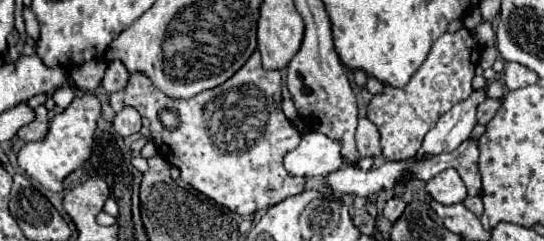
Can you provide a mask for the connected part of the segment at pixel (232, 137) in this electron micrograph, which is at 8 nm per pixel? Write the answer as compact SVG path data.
M255 51L247 63L223 85L213 87L189 101L169 99L165 93L153 87L153 83L143 73L131 73L125 89L111 95L111 107L119 111L121 107L135 107L151 123L151 137L157 153L171 165L179 167L181 179L189 183L199 193L207 195L215 203L227 207L239 215L253 215L261 209L269 209L279 201L297 195L305 189L305 177L293 177L283 167L283 157L293 151L301 135L291 125L291 121L281 111L281 73L267 71L261 67L261 55Z

